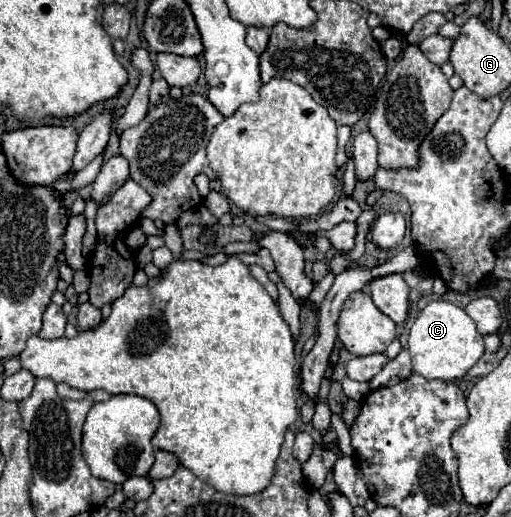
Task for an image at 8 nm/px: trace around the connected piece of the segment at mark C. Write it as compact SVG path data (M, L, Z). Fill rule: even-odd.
M432 301L420 311L410 327L408 351L412 355L414 373L426 379L452 381L464 377L478 363L484 353L484 337L476 331L474 321L462 307L450 301Z

